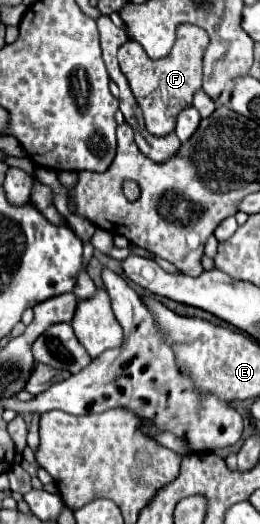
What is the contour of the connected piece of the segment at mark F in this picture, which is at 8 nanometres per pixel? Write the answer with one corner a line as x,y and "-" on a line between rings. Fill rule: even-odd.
179,25
177,29
177,41
171,49
171,53
163,59
151,59
143,47
135,41
127,41
119,49
119,67
125,73
131,91
143,109
147,131
155,137
165,137
173,133
177,115
191,105
193,95
201,89
203,81
203,51
207,49
207,31
195,25

